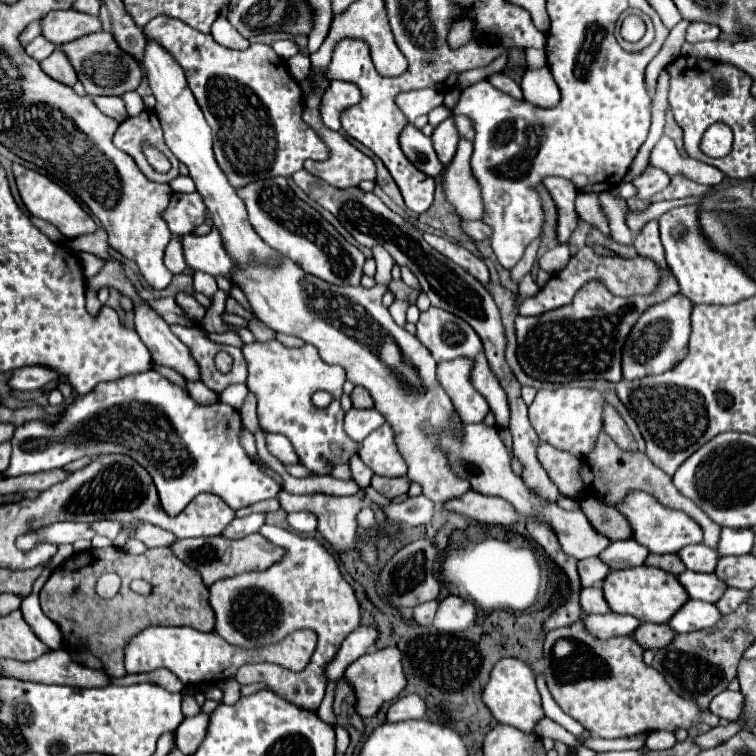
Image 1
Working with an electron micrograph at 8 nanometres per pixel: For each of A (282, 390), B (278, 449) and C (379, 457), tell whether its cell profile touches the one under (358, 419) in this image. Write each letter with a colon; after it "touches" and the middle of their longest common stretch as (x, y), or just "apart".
A: touches (344, 428)
B: apart
C: touches (372, 432)

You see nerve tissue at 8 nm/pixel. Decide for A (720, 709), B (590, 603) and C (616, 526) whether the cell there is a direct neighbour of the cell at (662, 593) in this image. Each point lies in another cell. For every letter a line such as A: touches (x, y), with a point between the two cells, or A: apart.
A: apart
B: touches (605, 599)
C: apart

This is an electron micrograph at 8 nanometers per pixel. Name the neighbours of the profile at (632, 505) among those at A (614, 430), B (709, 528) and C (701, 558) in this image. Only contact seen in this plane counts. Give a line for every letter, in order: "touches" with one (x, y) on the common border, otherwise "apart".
A: apart
B: touches (667, 507)
C: touches (689, 545)

